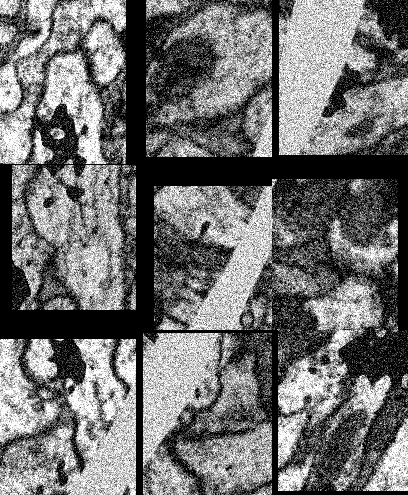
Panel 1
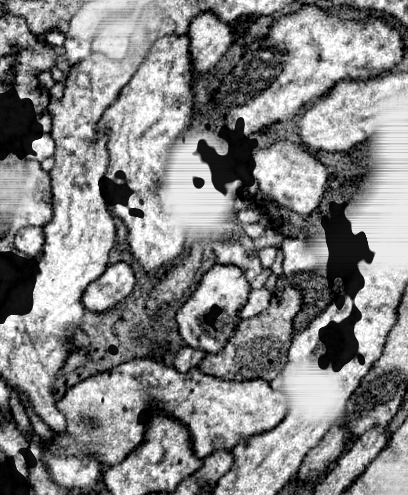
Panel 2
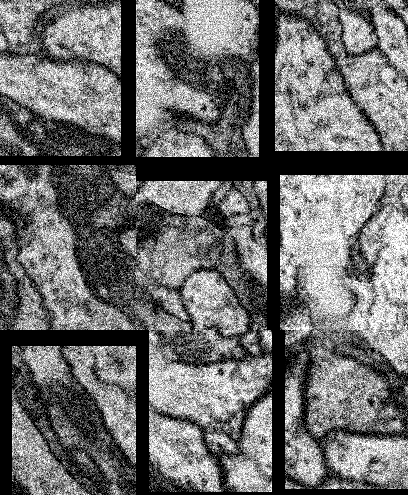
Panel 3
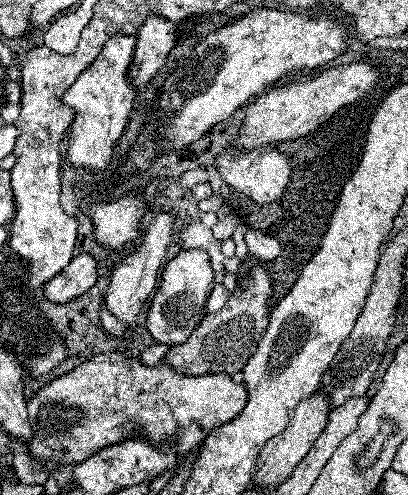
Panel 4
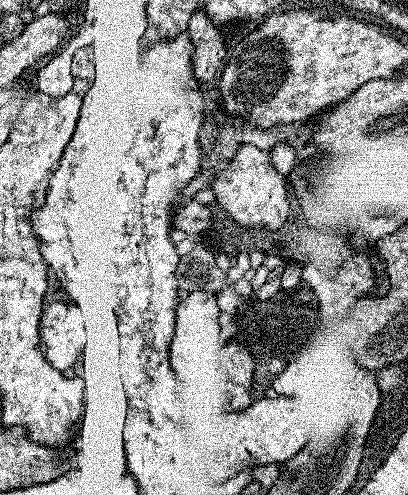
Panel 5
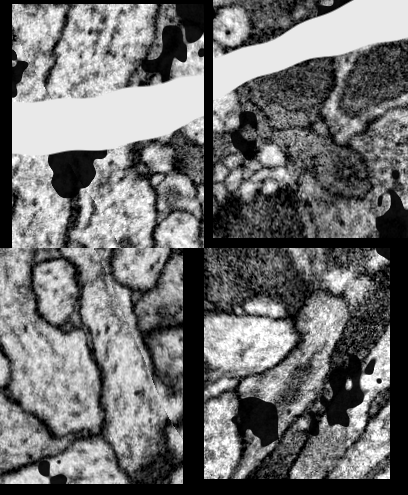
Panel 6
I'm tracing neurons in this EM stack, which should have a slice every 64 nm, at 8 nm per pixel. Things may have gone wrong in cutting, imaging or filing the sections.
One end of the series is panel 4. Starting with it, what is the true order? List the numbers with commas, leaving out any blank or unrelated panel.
4, 2, 3, 1, 5, 6

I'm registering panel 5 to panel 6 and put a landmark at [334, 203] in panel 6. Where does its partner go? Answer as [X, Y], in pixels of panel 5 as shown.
[346, 300]

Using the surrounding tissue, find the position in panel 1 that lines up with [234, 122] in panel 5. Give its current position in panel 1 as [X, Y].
[160, 108]

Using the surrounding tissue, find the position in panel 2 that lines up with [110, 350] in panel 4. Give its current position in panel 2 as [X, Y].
[145, 357]

